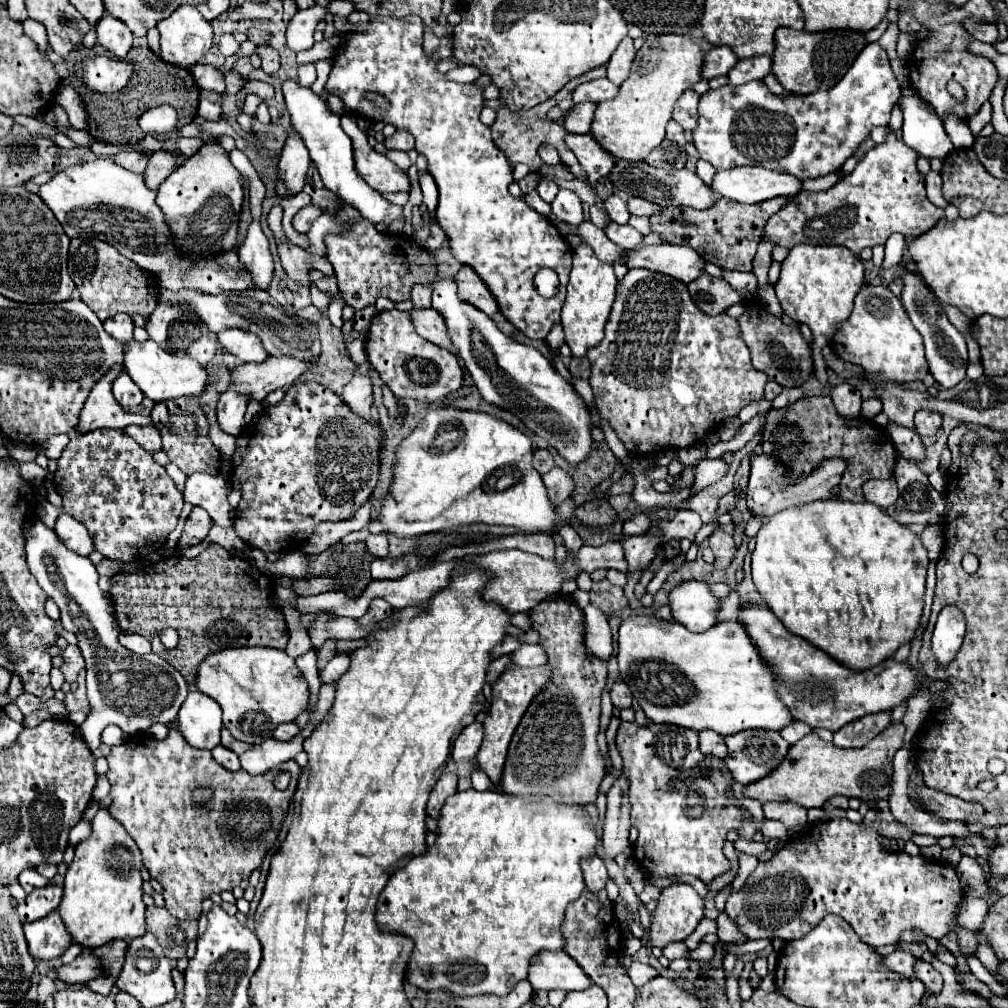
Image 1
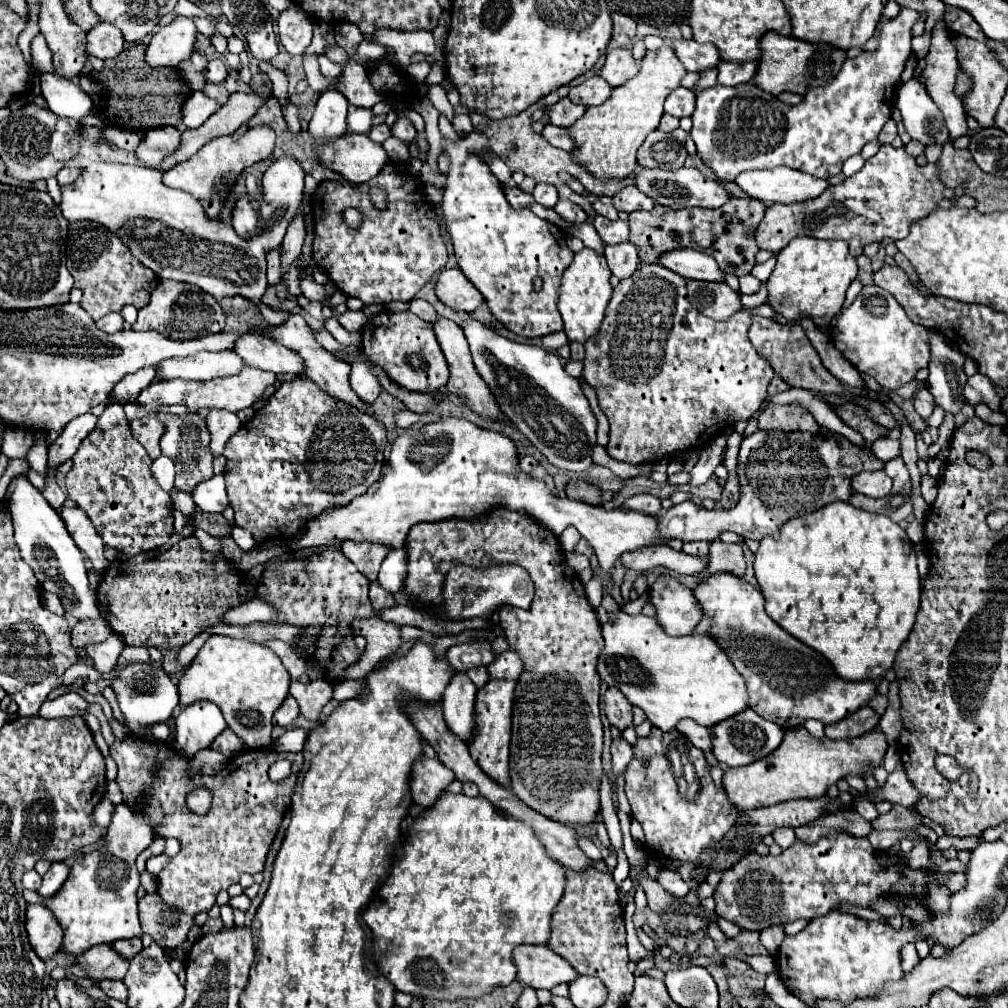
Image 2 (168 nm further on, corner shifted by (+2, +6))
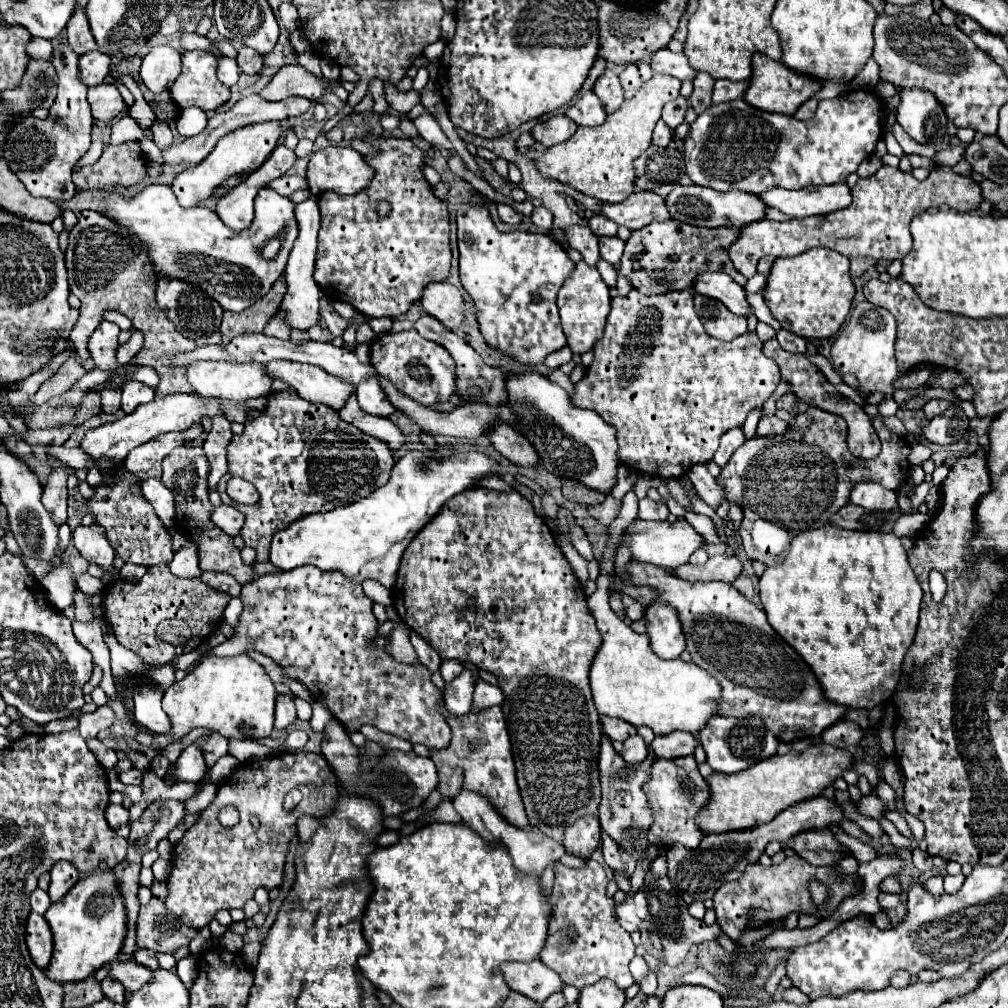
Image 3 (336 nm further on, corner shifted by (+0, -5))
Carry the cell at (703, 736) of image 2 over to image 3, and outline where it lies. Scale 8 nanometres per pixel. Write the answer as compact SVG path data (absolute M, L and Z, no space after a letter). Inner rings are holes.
M674 731L670 735L658 735L652 743L650 749L654 751L656 757L666 757L666 759L674 759L674 757L684 757L684 755L692 755L696 751L696 737L692 733L686 731Z

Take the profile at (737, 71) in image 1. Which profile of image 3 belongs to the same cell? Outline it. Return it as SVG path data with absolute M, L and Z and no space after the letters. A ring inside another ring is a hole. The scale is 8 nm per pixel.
M718 79L714 85L714 95L712 101L714 103L726 103L726 101L734 101L734 99L742 99L746 93L746 87L750 85L750 81L730 81L730 79Z

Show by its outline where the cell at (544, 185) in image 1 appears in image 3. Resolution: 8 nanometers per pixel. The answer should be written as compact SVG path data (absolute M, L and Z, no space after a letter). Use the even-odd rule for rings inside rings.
M540 205L540 207L534 207L534 211L532 211L532 221L534 221L534 225L538 225L538 227L542 227L542 229L552 229L552 221L554 221L554 215L552 215L552 211L550 209L546 209L544 205Z

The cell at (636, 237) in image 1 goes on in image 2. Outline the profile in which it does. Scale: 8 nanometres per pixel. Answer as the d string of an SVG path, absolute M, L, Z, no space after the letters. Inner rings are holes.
M604 216L594 218L594 228L604 240L604 244L620 244L628 240L628 222L624 220L606 220Z

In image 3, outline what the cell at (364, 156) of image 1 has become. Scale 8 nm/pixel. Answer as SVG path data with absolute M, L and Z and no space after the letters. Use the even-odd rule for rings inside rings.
M330 145L330 147L318 149L316 153L312 153L306 179L308 179L308 185L310 185L310 193L334 191L334 193L340 193L340 195L356 195L370 185L370 181L374 179L374 169L366 163L366 157L360 155L358 151L354 151L352 147Z

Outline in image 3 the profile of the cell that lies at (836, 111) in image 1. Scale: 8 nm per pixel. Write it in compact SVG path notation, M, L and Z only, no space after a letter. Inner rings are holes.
M850 91L846 97L822 99L810 121L798 121L790 115L768 113L752 107L744 99L732 103L710 105L704 113L696 117L686 135L686 173L692 183L702 187L712 187L718 191L740 189L746 193L762 193L768 187L800 189L808 185L834 185L844 183L858 165L872 157L876 143L882 137L882 99L872 91Z

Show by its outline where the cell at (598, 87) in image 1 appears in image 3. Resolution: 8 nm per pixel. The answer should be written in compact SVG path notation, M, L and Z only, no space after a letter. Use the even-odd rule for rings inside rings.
M586 91L572 107L568 107L566 115L580 127L596 127L606 121L606 111L594 91Z

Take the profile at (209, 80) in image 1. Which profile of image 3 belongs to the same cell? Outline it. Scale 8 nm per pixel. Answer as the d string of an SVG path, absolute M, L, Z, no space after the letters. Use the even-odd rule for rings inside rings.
M222 57L218 61L218 79L222 85L232 87L238 81L238 63L234 59Z

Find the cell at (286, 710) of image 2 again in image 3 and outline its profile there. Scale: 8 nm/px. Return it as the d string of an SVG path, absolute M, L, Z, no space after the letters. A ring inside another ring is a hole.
M280 695L276 699L276 729L286 729L288 725L292 725L296 721L296 707L294 707L294 699L290 695Z

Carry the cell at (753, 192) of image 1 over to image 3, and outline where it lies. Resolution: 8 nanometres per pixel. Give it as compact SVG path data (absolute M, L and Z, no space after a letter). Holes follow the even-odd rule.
M846 183L838 185L820 185L820 187L802 187L802 189L782 189L772 187L758 195L764 205L782 211L788 217L810 217L826 215L836 209L848 207L852 195Z

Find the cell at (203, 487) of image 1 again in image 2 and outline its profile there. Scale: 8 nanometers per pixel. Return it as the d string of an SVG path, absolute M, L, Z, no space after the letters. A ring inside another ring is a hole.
M212 476L210 480L202 482L194 490L194 502L202 512L210 514L222 514L228 506L228 496L226 496L226 486L224 486L224 476Z

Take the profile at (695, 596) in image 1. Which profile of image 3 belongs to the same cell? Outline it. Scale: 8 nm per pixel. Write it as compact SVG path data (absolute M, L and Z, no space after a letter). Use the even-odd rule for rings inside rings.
M652 603L648 605L644 619L654 653L662 659L680 657L680 653L686 649L686 637L678 611L664 603Z

